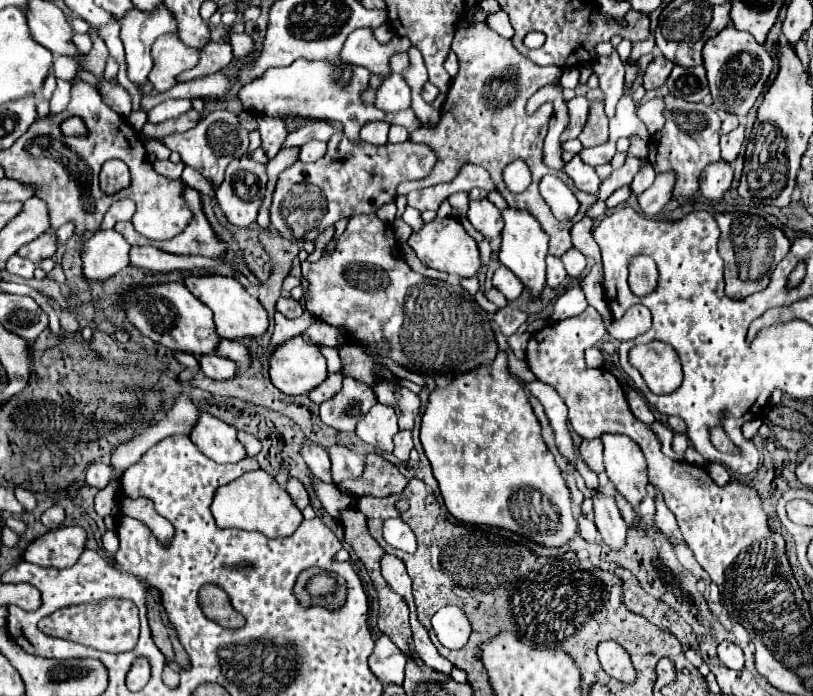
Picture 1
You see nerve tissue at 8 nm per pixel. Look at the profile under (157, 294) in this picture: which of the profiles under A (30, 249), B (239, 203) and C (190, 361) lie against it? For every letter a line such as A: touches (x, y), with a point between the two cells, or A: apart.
A: apart
B: apart
C: touches (188, 353)

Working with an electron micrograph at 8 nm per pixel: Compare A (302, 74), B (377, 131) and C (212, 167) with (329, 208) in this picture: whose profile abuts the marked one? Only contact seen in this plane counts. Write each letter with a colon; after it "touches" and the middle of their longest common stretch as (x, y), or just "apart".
A: touches (349, 136)
B: touches (372, 142)
C: apart

